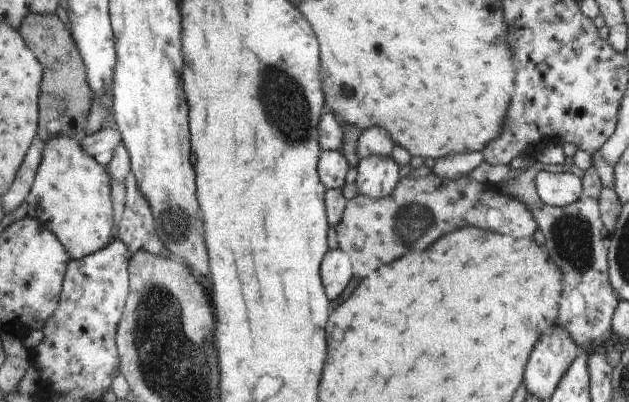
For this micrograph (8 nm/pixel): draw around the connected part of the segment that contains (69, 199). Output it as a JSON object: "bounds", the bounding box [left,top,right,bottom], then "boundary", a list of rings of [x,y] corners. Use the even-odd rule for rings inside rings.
{"bounds":[16,137,113,261],"boundary":[[[55,137],[40,145],[43,154],[40,169],[26,205],[22,205],[16,219],[38,220],[41,226],[54,232],[68,257],[80,261],[111,242],[113,203],[110,203],[110,175],[102,164],[90,157],[77,138]]]}

